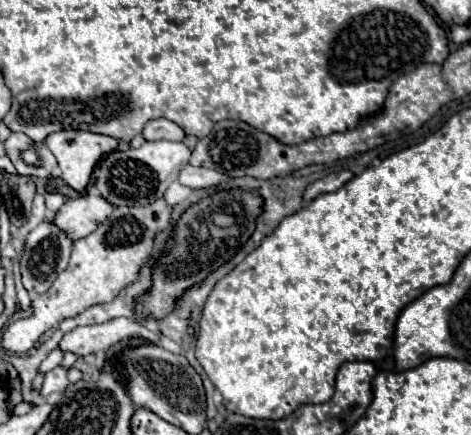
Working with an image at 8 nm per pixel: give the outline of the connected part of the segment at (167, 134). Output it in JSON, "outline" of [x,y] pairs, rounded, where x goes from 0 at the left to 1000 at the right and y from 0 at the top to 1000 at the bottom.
{"outline":[[[335,271],[335,276],[310,280],[301,313],[306,313],[306,322],[374,322],[374,326],[382,326],[395,308],[378,285],[352,276],[352,271]]]}

